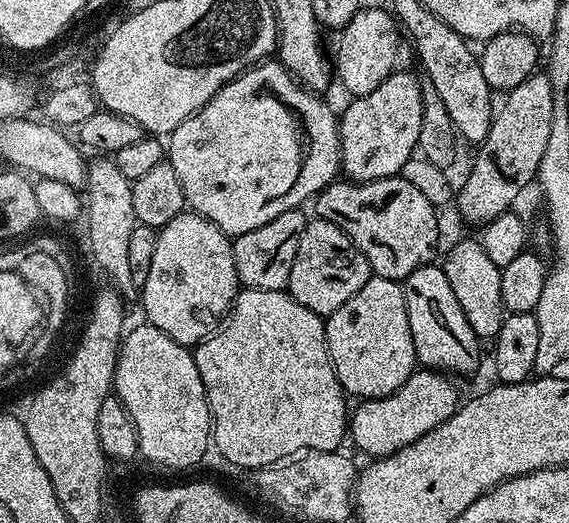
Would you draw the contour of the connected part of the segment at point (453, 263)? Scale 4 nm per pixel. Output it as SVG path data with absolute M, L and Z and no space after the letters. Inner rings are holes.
M477 239L456 241L447 250L446 261L441 261L440 267L446 272L448 286L452 286L456 302L460 302L460 310L464 310L464 318L468 318L468 326L472 326L479 341L493 341L500 334L500 326L508 314L500 298L502 269L488 258L488 254L484 254L484 246Z

